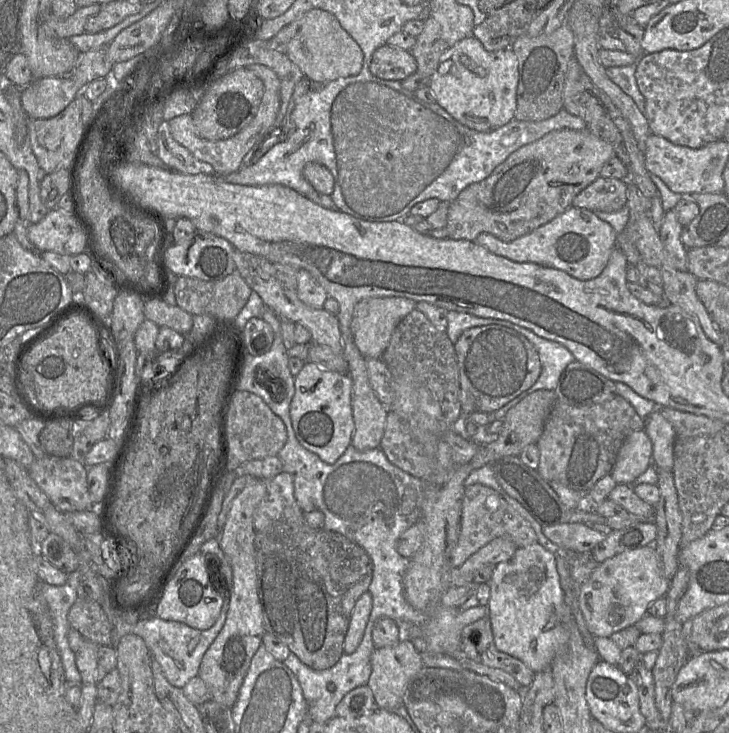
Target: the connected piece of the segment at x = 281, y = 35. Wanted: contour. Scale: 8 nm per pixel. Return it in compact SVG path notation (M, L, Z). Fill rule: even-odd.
M314 8L283 27L269 41L270 49L288 56L304 76L314 82L327 84L338 78L355 76L363 66L364 55L358 43L330 12Z

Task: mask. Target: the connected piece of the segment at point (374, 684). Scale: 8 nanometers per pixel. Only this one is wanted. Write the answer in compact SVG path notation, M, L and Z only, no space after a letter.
M403 637L396 645L376 648L371 655L371 675L367 685L371 688L377 707L393 711L403 705L402 698L412 677L424 667L421 652L411 639Z

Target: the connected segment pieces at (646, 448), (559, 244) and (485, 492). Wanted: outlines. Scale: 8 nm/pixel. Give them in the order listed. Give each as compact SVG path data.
M645 430L632 432L623 442L611 475L617 484L632 485L653 464L653 444Z
M571 206L546 224L510 242L502 241L490 233L481 233L474 241L495 255L512 261L536 263L563 270L579 280L590 280L599 276L607 266L617 246L617 233L593 211Z
M482 484L465 487L462 501L461 529L458 541L450 553L450 563L453 567L462 565L472 554L497 537L508 537L518 547L537 543L537 534L531 526L514 510L514 508L495 490Z

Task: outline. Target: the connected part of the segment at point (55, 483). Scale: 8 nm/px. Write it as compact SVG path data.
M47 455L27 468L32 479L62 512L83 511L93 507L87 467L71 457Z

